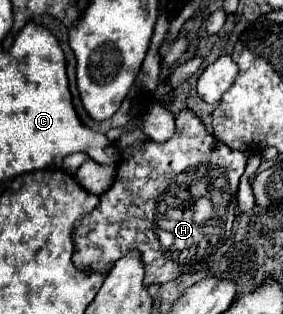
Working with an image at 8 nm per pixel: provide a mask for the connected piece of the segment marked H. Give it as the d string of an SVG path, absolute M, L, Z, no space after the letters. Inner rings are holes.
M182 108L182 110L176 114L176 130L174 130L174 136L172 136L170 140L162 142L162 144L156 144L154 140L146 140L146 142L142 142L142 144L134 144L134 146L126 148L126 158L124 158L124 162L122 162L122 164L118 166L118 170L116 170L114 184L112 184L104 194L100 194L100 204L98 204L92 212L88 212L88 214L84 214L84 216L80 216L80 218L76 220L76 224L74 224L74 232L76 232L76 234L74 234L74 256L72 256L72 258L74 258L74 266L76 266L78 270L86 270L86 266L88 266L92 272L108 274L116 260L120 260L122 256L126 256L126 254L132 252L132 250L138 250L138 252L140 252L140 258L142 258L142 264L144 264L144 284L146 284L146 286L150 286L150 284L164 284L164 282L168 282L168 280L172 280L172 278L176 278L176 276L180 276L180 274L184 274L184 272L198 270L198 268L202 268L204 264L210 266L212 256L218 252L218 246L222 246L222 238L224 238L224 242L226 242L226 236L228 236L230 230L232 230L232 222L234 222L236 206L238 206L238 202L236 202L238 180L240 180L240 176L244 174L246 162L248 162L248 156L246 156L244 152L230 150L224 142L216 140L212 134L206 132L202 120L200 120L192 110Z

